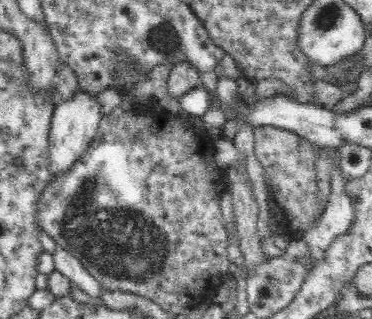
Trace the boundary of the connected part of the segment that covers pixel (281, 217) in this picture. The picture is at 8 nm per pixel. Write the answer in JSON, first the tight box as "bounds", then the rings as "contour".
{"bounds":[254,122,326,242],"contour":[[[254,122],[255,136],[255,157],[263,166],[268,182],[268,209],[271,212],[275,235],[288,237],[292,242],[304,239],[304,234],[314,228],[326,210],[325,200],[321,190],[321,180],[319,180],[318,160],[312,153],[312,142],[290,129],[278,128],[275,126],[260,126]]]}

